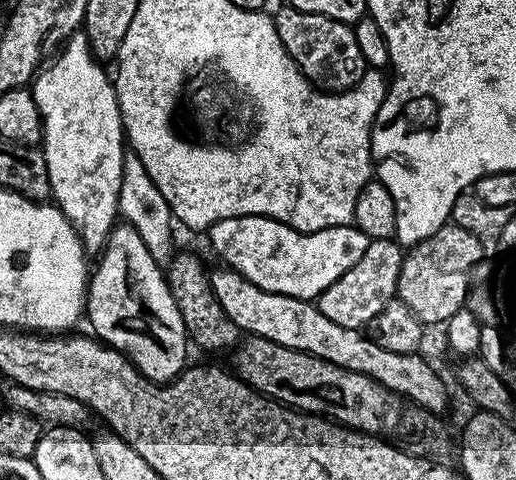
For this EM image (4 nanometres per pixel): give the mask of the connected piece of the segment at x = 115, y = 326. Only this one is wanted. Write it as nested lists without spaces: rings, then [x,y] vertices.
[[[124,223],[114,224],[99,260],[101,262],[95,265],[89,278],[85,299],[85,313],[87,321],[89,317],[90,327],[93,328],[92,336],[122,353],[149,381],[158,383],[172,381],[187,365],[185,362],[187,334],[183,315],[179,315],[179,307],[175,307],[175,299],[169,290],[169,282],[162,266],[158,265],[155,259],[151,259],[151,251],[147,251],[147,243],[143,243],[139,231]]]

